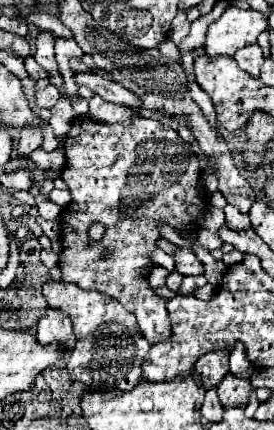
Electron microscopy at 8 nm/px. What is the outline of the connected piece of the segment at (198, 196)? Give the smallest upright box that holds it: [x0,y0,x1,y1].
[58,117,208,345]

